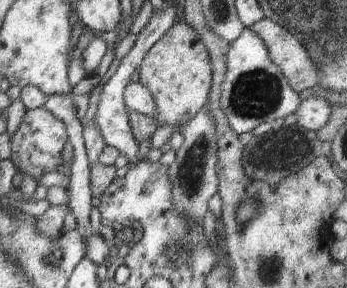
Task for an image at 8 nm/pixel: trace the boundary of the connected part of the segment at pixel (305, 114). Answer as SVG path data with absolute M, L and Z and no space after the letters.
M319 93L304 101L301 100L295 112L295 117L297 117L297 125L303 127L303 129L319 131L327 125L327 121L331 119L331 114L331 103L323 98L322 93Z

